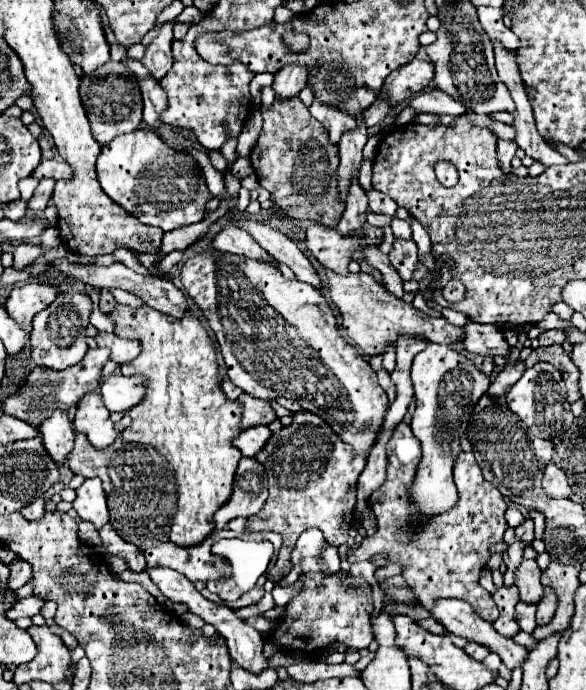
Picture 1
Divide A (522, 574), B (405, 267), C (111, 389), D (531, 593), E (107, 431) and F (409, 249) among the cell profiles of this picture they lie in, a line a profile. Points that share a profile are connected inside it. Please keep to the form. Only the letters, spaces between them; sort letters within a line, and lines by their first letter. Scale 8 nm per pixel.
A D
B F
C
E

